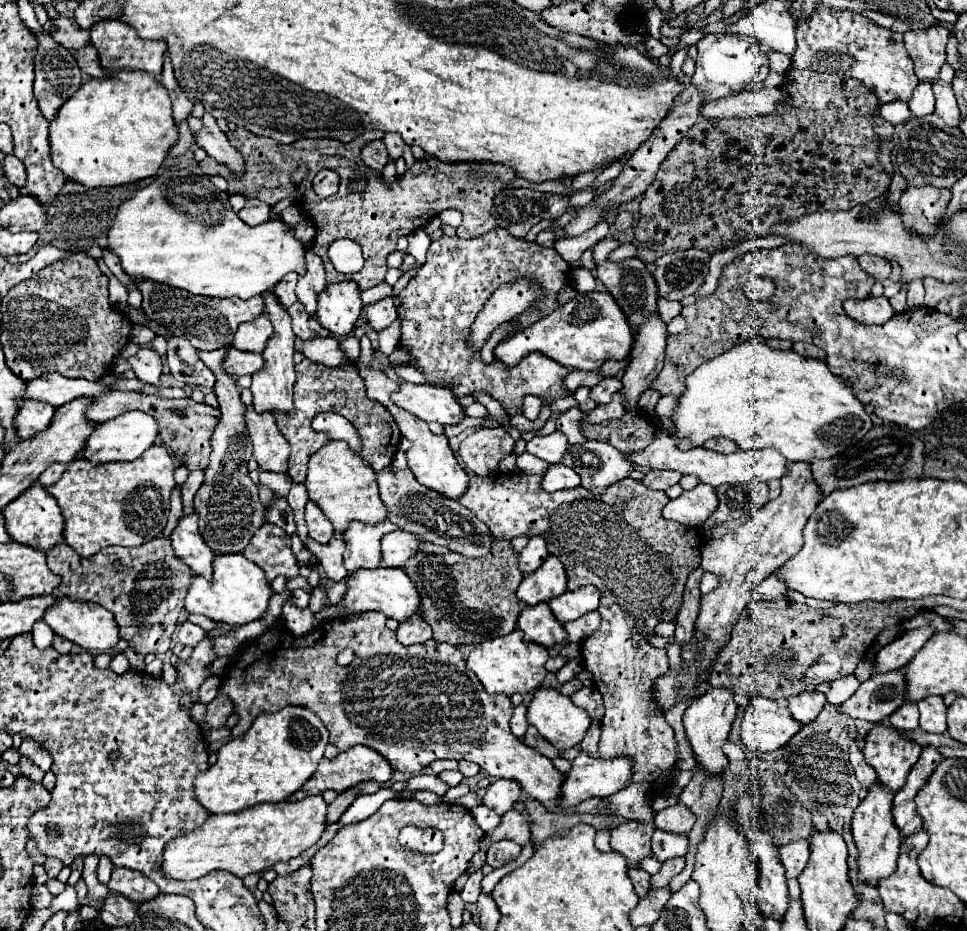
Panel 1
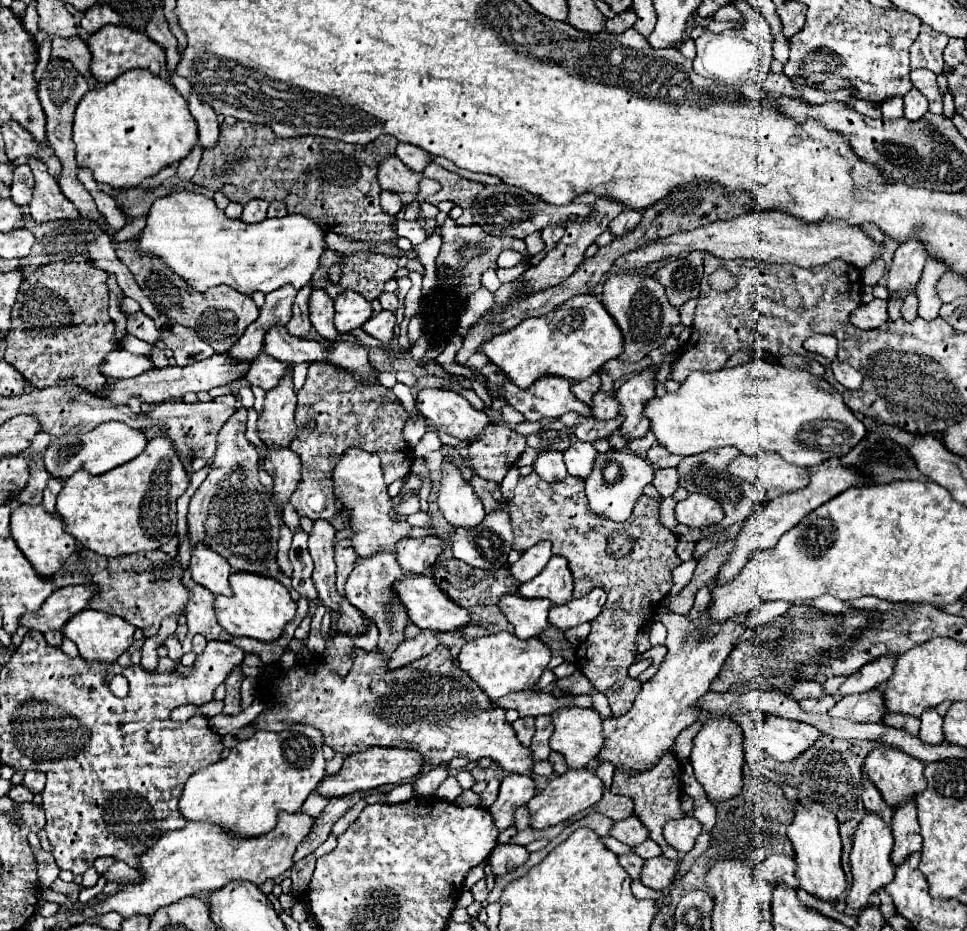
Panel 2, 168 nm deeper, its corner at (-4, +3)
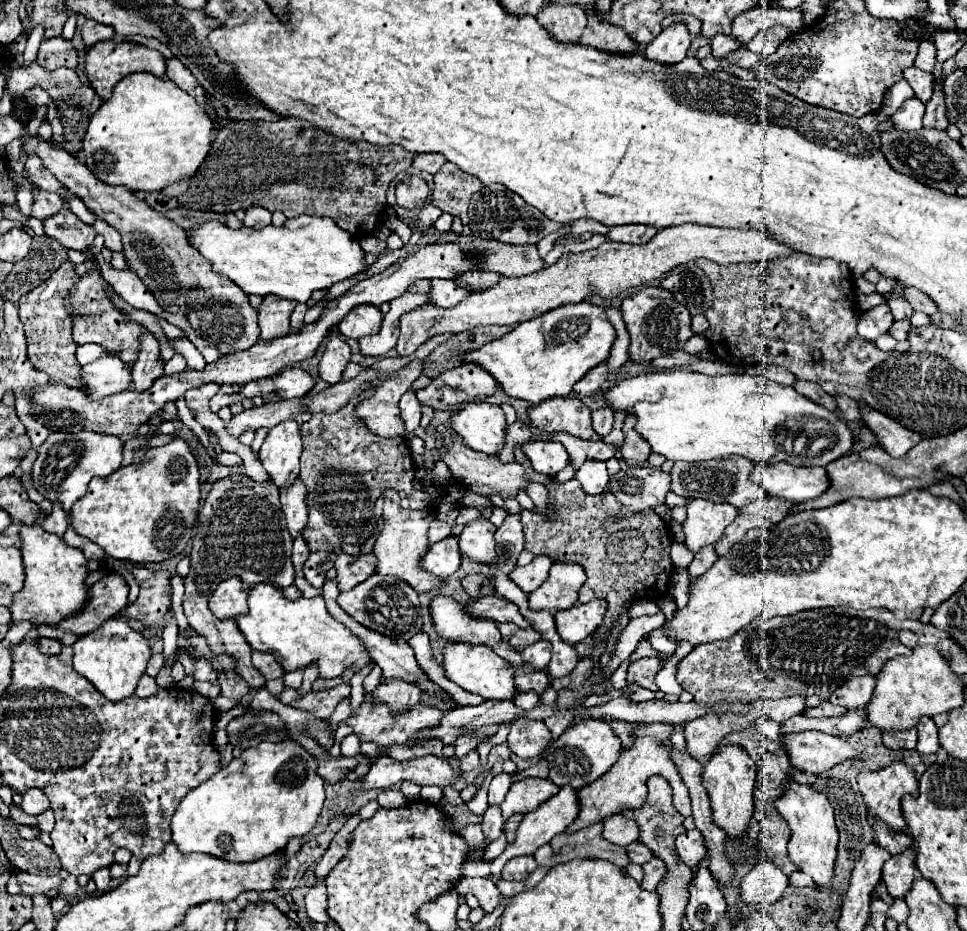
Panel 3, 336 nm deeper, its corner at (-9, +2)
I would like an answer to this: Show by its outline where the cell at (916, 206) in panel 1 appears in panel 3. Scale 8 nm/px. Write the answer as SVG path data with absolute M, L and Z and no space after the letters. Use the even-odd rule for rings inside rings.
M892 297L892 299L888 301L888 307L892 309L892 315L894 315L896 321L910 319L910 315L912 315L912 307L910 307L910 303L904 301L904 299L900 299L900 297Z

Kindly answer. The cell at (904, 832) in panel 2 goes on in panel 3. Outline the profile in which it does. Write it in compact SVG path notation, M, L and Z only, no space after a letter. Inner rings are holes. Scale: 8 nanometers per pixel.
M908 849L908 851L900 853L900 855L890 857L884 863L882 881L886 883L886 889L894 899L904 899L908 889L912 889L912 881L916 879L916 863L914 863L914 859L916 859L914 849Z

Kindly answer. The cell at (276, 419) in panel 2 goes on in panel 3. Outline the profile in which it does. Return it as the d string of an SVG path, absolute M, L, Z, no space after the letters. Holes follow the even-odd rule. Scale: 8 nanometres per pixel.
M290 419L270 429L258 453L270 483L274 483L278 489L290 487L300 473L298 465L300 453L302 453L302 441L300 441L298 423Z

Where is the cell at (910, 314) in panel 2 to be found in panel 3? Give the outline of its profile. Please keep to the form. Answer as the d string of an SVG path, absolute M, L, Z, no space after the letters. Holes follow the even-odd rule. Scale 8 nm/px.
M896 321L890 329L890 335L896 339L896 341L902 341L908 337L908 329L910 329L910 321Z

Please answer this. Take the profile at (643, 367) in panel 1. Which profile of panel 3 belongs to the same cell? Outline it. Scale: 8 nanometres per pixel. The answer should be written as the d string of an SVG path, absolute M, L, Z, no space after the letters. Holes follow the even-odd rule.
M628 415L624 425L624 445L620 449L622 459L630 465L630 467L642 467L646 463L646 459L650 457L650 445L634 431L634 417Z

